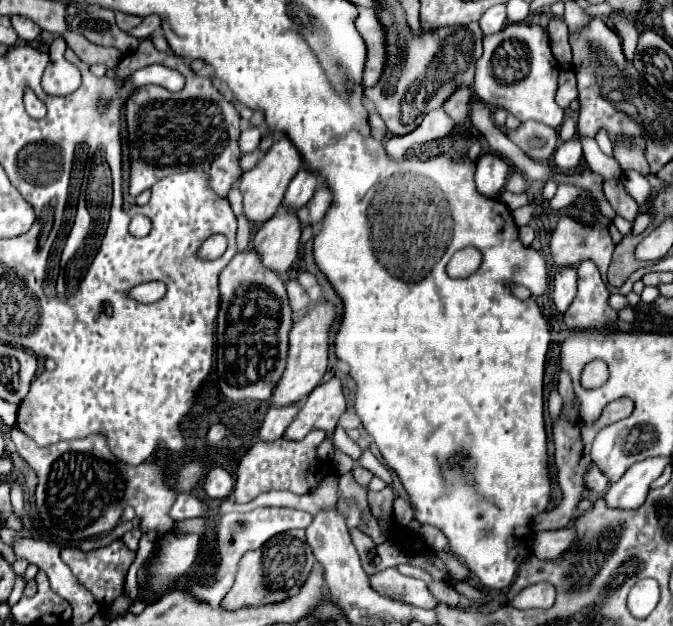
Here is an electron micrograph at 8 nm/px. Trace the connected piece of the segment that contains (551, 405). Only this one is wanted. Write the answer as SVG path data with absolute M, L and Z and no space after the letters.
M554 388L548 398L548 412L552 422L554 422L560 415L563 400L556 388Z

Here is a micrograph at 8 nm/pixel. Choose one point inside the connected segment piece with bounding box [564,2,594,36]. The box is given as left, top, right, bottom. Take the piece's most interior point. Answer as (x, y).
(576, 18)

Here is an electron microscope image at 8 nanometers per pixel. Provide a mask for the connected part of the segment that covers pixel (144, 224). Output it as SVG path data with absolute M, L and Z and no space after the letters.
M142 214L134 216L132 222L130 222L130 234L136 236L136 238L144 238L144 236L148 236L150 228L152 228L150 220L148 220L146 216L142 216Z

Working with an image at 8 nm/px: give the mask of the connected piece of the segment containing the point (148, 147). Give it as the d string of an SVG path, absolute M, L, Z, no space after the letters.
M142 40L138 50L128 54L120 64L116 76L126 80L132 70L151 64L162 64L178 70L186 76L186 86L180 92L170 92L162 86L144 86L132 94L126 104L128 140L130 140L130 194L138 196L152 188L158 180L178 172L204 172L210 176L234 176L240 178L240 114L236 106L214 88L212 80L198 76L192 68L174 52L160 52L152 40Z

